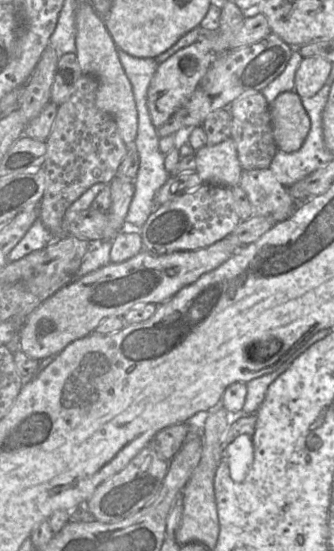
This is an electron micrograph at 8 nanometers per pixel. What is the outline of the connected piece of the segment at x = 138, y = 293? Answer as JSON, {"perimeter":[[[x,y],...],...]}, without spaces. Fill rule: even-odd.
{"perimeter":[[[226,237],[204,248],[189,251],[176,251],[165,255],[153,256],[142,250],[136,256],[122,263],[110,262],[81,278],[74,279],[45,299],[26,317],[19,332],[19,348],[26,355],[42,360],[55,356],[63,351],[71,342],[94,332],[96,327],[106,318],[123,317],[129,310],[141,305],[153,303],[160,305],[182,288],[194,283],[203,274],[214,270],[228,260],[239,248],[230,245]]]}

